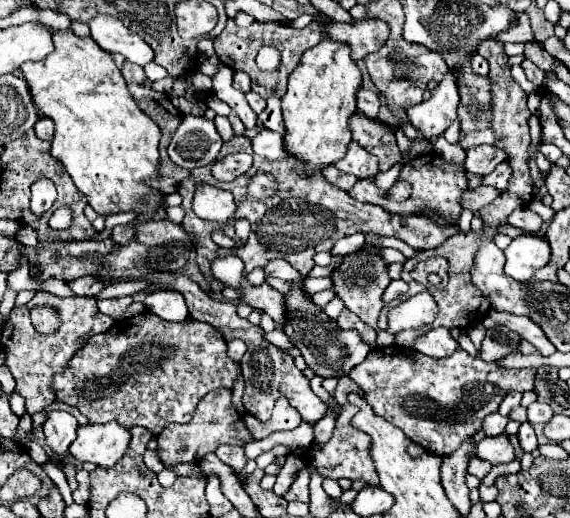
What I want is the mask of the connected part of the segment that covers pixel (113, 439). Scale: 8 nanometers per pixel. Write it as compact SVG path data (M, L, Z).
M117 422L81 426L69 452L79 462L93 462L97 466L115 466L129 446L129 432Z

